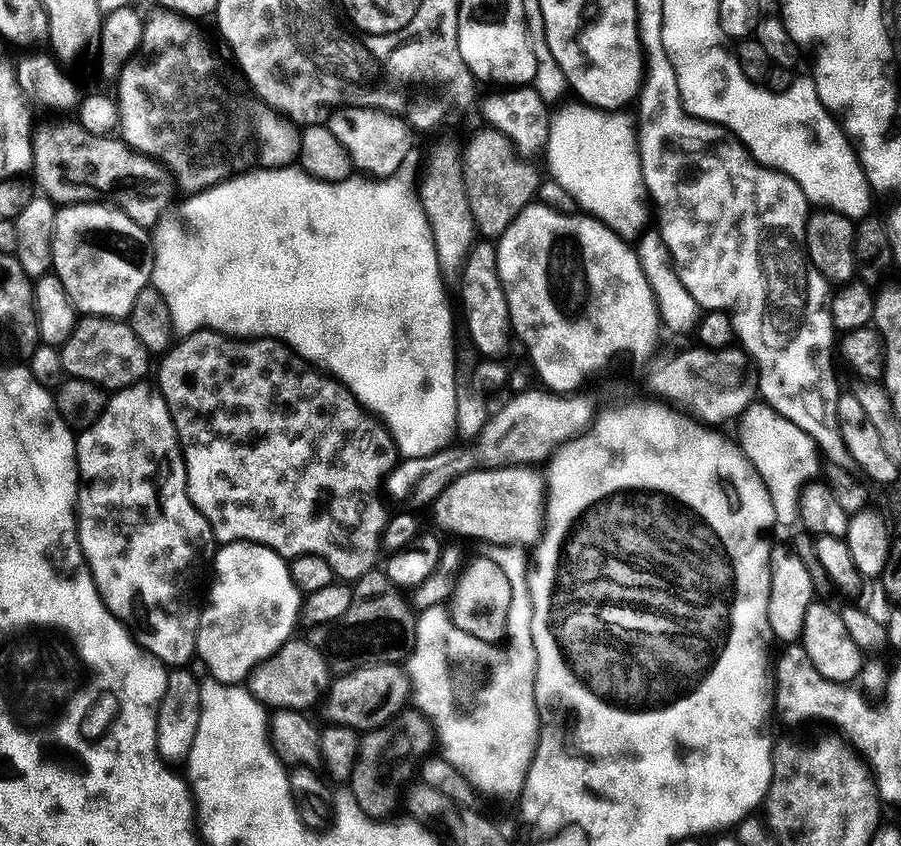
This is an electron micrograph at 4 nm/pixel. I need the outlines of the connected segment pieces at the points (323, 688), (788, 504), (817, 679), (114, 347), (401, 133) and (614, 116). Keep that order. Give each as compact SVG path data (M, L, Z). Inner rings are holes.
M293 638L287 640L273 656L263 660L250 673L246 687L252 697L261 705L269 704L269 709L295 708L308 710L312 703L319 701L327 693L330 683L328 664L324 656L308 640Z
M755 402L740 416L738 443L744 456L756 467L770 490L774 502L776 524L796 524L800 505L800 490L809 481L815 481L820 468L821 453L816 443L790 418L784 418L765 402Z
M803 643L789 644L784 653L774 660L774 708L777 713L789 716L792 720L804 720L807 716L817 716L820 720L833 720L837 729L850 720L850 712L860 712L863 693L855 692L852 686L836 684L828 680L808 661Z
M81 315L70 338L59 345L58 351L64 361L64 371L71 379L89 380L105 390L128 388L147 377L144 375L148 372L150 353L138 342L138 334L120 318Z
M337 107L327 117L329 130L346 146L353 165L361 173L376 178L395 175L403 166L408 151L412 148L414 129L403 115L395 116L392 112L383 112L380 108L342 108Z
M575 101L555 111L549 121L544 151L549 175L569 191L583 213L602 221L624 240L633 241L650 216L635 119L622 110L597 108Z

